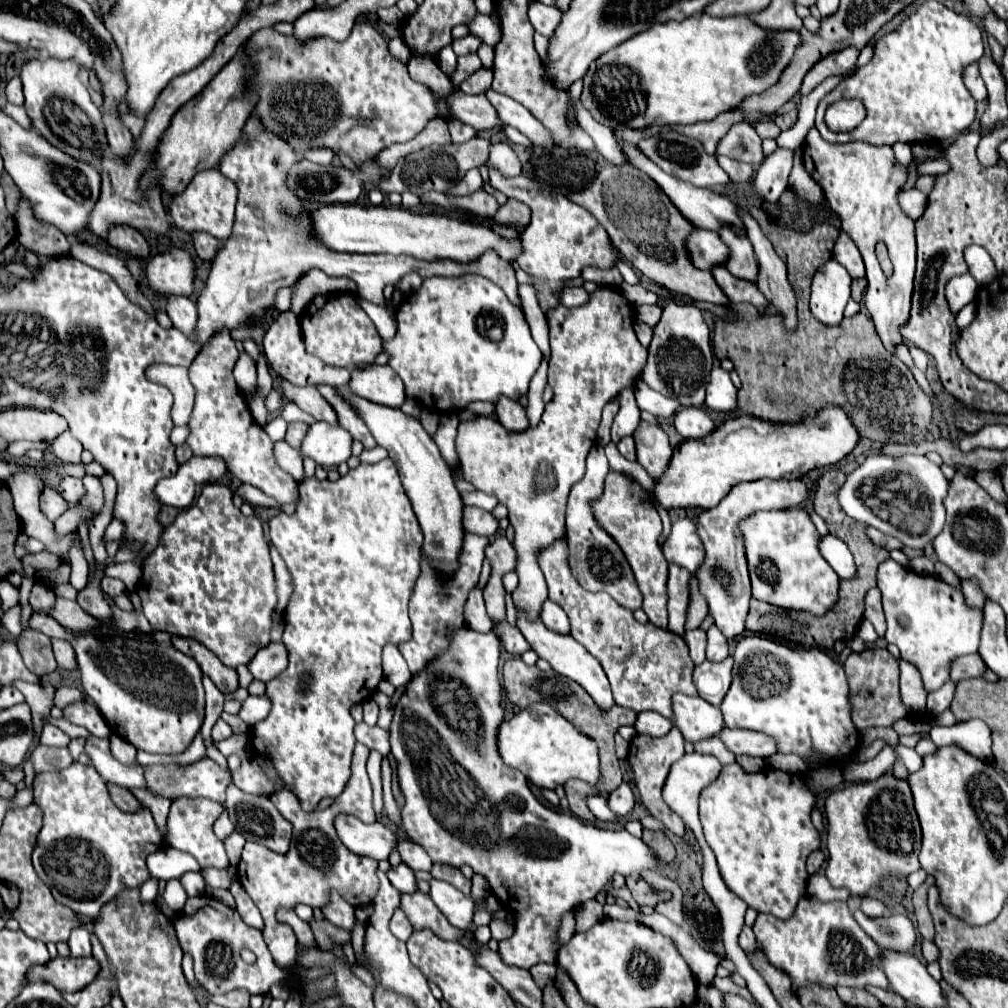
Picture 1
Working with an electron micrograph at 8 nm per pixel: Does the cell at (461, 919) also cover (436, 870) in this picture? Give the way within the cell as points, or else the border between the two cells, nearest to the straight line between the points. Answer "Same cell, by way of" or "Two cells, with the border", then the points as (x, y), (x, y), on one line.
Two cells, with the border (433, 879), (438, 879), (450, 883), (453, 887), (459, 889), (461, 893), (464, 893), (466, 896), (470, 896)

